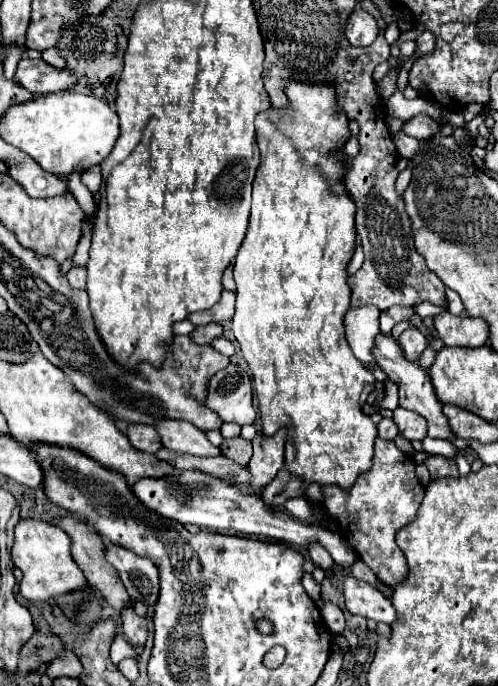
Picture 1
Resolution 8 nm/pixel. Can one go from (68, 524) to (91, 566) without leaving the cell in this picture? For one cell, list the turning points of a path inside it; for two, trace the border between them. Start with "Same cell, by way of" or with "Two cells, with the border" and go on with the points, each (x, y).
Same cell, by way of (95, 557)

